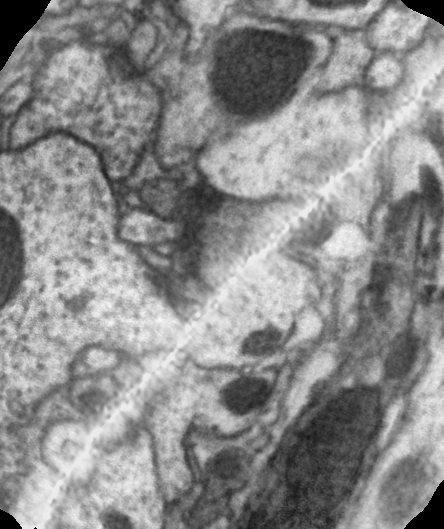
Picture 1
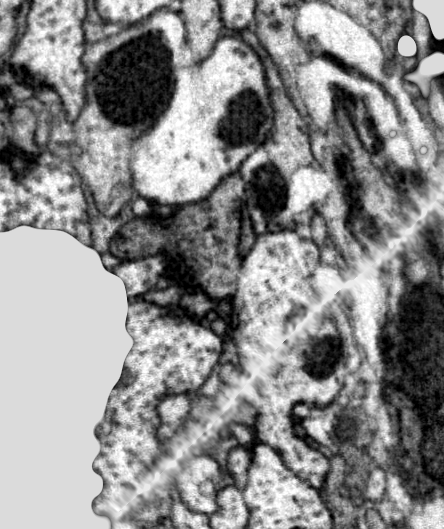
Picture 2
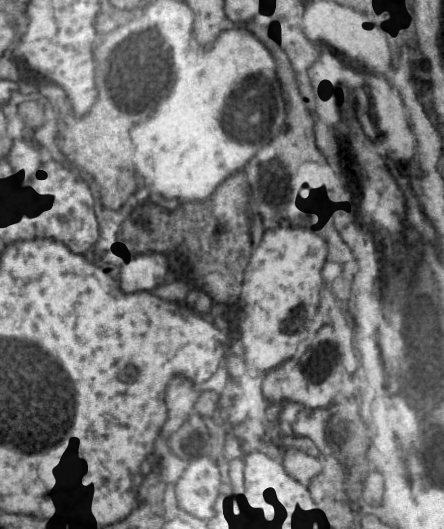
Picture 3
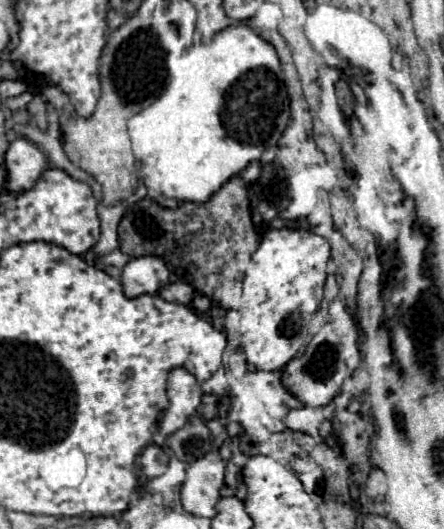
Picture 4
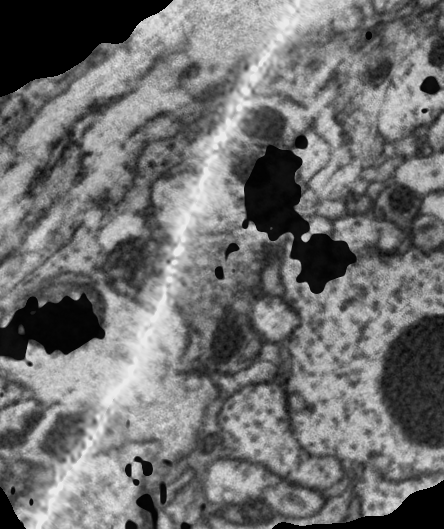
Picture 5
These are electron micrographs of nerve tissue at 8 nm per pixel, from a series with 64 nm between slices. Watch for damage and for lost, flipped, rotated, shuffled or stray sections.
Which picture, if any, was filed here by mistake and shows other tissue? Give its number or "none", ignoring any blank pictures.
none

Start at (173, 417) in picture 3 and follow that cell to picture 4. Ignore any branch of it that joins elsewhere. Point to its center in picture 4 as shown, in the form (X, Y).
(185, 394)

